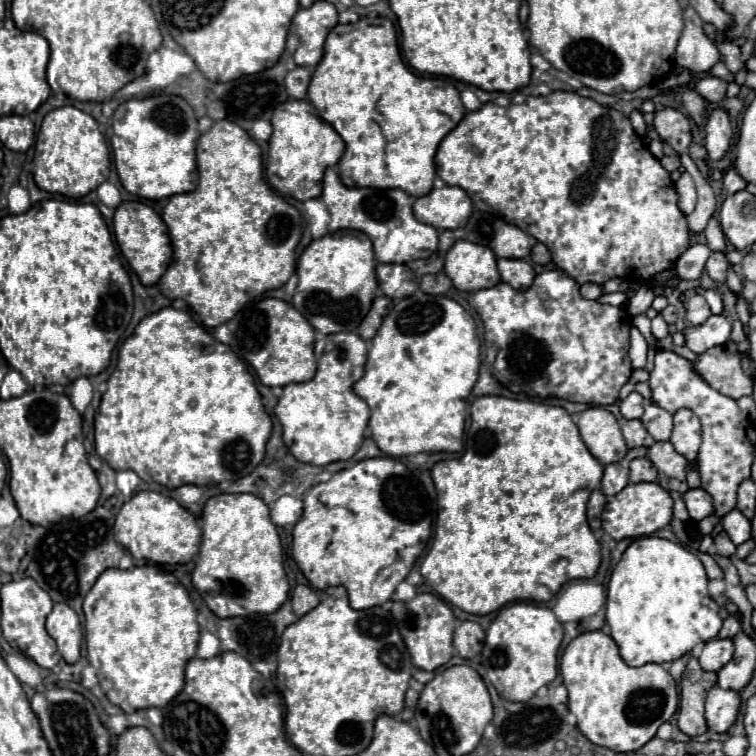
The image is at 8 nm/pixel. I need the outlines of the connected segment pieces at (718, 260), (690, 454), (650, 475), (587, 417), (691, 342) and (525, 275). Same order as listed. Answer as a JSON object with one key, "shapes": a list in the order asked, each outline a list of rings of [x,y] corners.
{"shapes":[[[[712,251],[712,255],[710,255],[708,261],[706,261],[706,271],[708,271],[708,275],[712,277],[714,283],[724,285],[724,279],[726,279],[726,267],[728,267],[728,259],[724,257],[724,253]]],[[[680,409],[674,415],[674,431],[670,443],[678,453],[682,453],[690,463],[694,463],[702,441],[702,429],[698,417],[690,409]]],[[[646,457],[634,459],[630,463],[630,483],[642,483],[642,481],[656,481],[656,469]]],[[[588,407],[586,411],[582,411],[578,429],[588,451],[598,461],[602,461],[602,465],[620,461],[628,453],[616,417],[602,407]]],[[[710,315],[702,325],[690,325],[682,329],[686,347],[694,353],[704,353],[714,345],[724,345],[730,339],[732,325],[724,315]]],[[[498,259],[498,271],[504,283],[512,285],[516,291],[526,291],[532,285],[534,269],[530,263],[522,261],[502,261]]]]}

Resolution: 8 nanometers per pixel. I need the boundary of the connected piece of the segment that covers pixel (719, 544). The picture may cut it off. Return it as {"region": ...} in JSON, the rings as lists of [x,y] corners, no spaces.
{"region":[[[722,531],[714,537],[714,551],[718,555],[724,555],[724,557],[732,557],[736,553],[736,545],[730,541],[730,537]]]}

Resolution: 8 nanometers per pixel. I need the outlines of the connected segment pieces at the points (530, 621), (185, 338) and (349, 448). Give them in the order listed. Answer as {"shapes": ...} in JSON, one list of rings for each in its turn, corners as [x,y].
{"shapes":[[[[512,603],[502,607],[486,631],[486,645],[482,649],[482,665],[500,697],[504,697],[506,701],[528,701],[540,687],[552,683],[558,673],[558,649],[562,637],[562,623],[554,617],[552,609],[534,603]]],[[[164,307],[158,313],[146,315],[138,327],[134,329],[134,333],[120,345],[118,349],[118,363],[114,373],[108,379],[108,389],[102,395],[102,403],[98,413],[94,415],[94,435],[96,435],[96,453],[114,469],[132,469],[140,479],[144,481],[156,481],[168,489],[180,487],[182,483],[192,483],[192,485],[214,485],[220,481],[236,481],[244,475],[248,475],[250,471],[254,471],[254,467],[264,459],[264,449],[266,449],[266,441],[270,437],[272,431],[272,421],[268,417],[268,413],[264,411],[262,405],[262,397],[256,389],[254,377],[248,371],[248,367],[238,359],[238,355],[224,343],[220,343],[218,339],[214,339],[208,331],[202,329],[202,325],[198,325],[186,311],[178,311],[174,307]]],[[[334,333],[324,337],[324,351],[317,356],[317,370],[314,379],[306,383],[290,383],[284,387],[284,395],[278,399],[278,405],[274,409],[282,429],[284,429],[284,443],[286,447],[298,457],[302,463],[310,465],[328,465],[340,459],[350,459],[362,445],[364,429],[370,419],[370,409],[364,399],[360,399],[352,391],[352,383],[356,383],[364,375],[364,363],[366,363],[366,341],[356,333]]]]}

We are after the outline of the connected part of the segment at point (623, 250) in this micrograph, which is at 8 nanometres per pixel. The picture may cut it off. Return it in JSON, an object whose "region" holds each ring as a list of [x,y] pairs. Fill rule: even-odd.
{"region":[[[552,91],[548,97],[530,95],[524,103],[508,107],[484,103],[482,109],[466,113],[442,139],[435,165],[437,176],[448,185],[466,189],[476,209],[494,213],[544,243],[556,267],[580,285],[590,281],[602,285],[612,277],[650,279],[690,247],[690,229],[678,207],[674,181],[634,133],[630,119],[572,91]]]}

